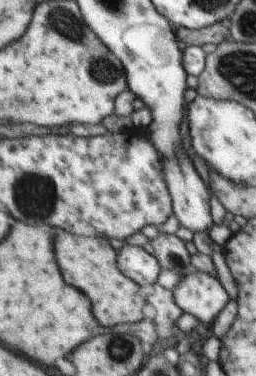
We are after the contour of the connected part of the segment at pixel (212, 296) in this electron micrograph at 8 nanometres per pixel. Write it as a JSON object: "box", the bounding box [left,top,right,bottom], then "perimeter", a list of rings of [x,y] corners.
{"box":[172,271,229,323],"perimeter":[[[200,271],[179,279],[172,291],[183,312],[204,323],[214,322],[229,301],[228,293],[218,278]]]}

